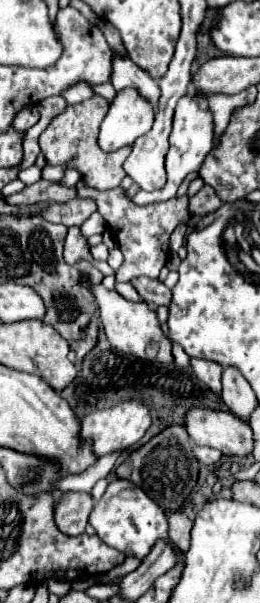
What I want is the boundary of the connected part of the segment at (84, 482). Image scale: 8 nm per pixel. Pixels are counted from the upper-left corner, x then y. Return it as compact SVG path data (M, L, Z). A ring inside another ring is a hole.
M119 453L105 455L105 457L101 457L95 465L87 467L85 471L81 471L81 473L77 473L77 475L67 475L65 479L57 481L59 493L65 493L65 491L87 491L87 493L89 493L99 479L103 479L103 477L109 475L109 471L113 469L117 457L119 457Z

